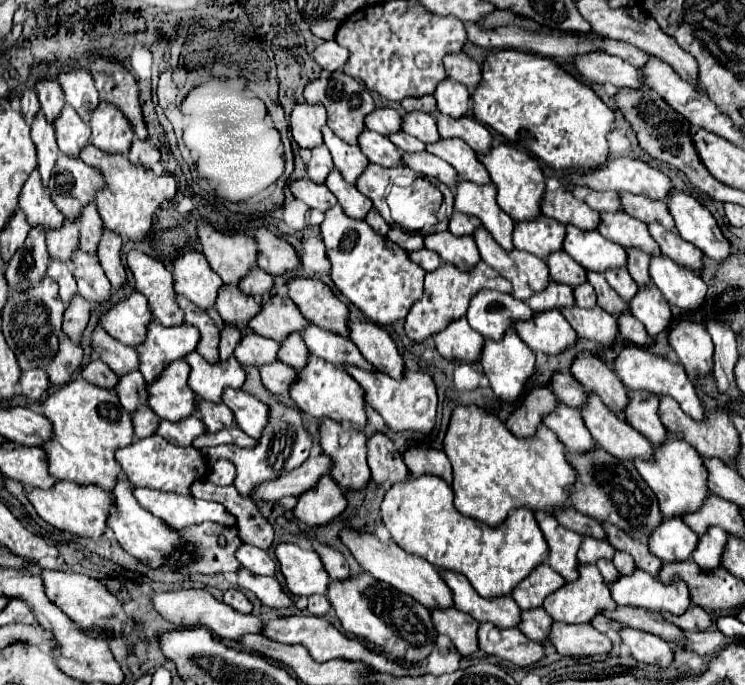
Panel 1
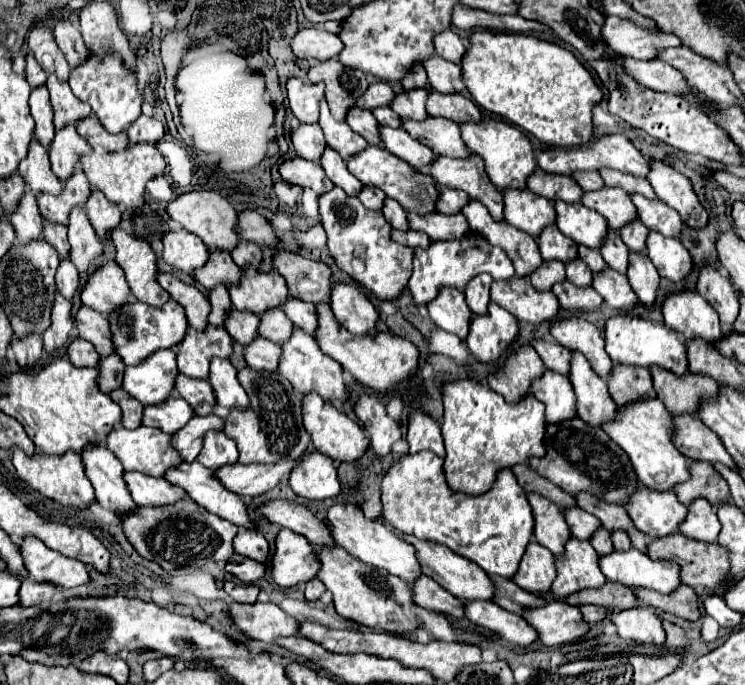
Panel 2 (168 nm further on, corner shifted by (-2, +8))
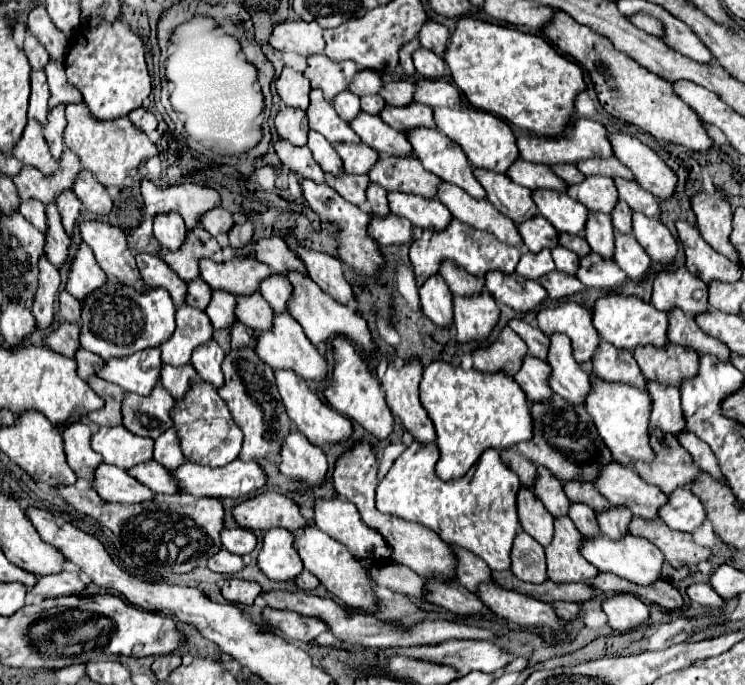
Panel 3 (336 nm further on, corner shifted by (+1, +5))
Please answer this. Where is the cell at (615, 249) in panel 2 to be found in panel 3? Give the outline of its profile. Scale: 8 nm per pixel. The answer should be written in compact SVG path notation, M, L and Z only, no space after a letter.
M590 212L586 222L586 240L592 252L602 258L614 258L614 228L612 218L608 214Z

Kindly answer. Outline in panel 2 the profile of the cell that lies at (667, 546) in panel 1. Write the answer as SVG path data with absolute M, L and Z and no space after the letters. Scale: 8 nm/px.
M639 487L637 491L633 491L625 509L627 509L631 521L635 523L635 527L649 537L663 537L663 535L677 531L679 523L687 515L687 507L683 503L679 503L679 499L673 491L653 491L649 487Z

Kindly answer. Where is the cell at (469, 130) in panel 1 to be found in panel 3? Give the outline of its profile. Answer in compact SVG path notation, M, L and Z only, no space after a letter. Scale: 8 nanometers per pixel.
M446 78L420 80L416 84L414 102L426 104L426 106L432 106L432 108L438 108L438 106L456 108L462 102L462 96L460 96L458 88L450 80L446 80Z

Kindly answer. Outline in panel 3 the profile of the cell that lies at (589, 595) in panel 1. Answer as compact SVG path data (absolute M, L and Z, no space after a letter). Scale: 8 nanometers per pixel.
M558 518L554 522L554 540L546 548L548 578L552 582L590 582L598 576L598 570L580 554L582 542L584 536L570 518Z

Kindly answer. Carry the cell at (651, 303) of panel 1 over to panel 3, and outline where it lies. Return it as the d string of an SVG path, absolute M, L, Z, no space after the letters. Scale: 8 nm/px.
M616 236L614 262L632 282L642 282L646 270L650 268L650 256L642 250L642 246L638 246L634 236Z

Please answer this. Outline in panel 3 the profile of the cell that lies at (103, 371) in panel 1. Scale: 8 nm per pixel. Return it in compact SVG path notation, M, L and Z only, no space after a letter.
M70 322L58 326L46 338L46 346L52 348L54 352L66 356L66 358L74 358L78 348L80 348L80 326L78 324L70 324Z

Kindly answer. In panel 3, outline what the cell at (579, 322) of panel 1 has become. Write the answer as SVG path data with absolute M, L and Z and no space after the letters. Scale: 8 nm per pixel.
M558 270L546 278L540 278L540 284L546 288L552 300L562 300L562 298L568 298L568 296L574 296L586 290L586 286L576 276L562 274Z

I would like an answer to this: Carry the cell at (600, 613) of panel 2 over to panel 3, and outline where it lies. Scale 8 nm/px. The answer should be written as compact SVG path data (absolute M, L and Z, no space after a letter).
M554 602L552 606L554 606L556 614L558 614L562 620L566 620L566 622L576 620L578 614L580 614L580 608L582 608L580 604L574 604L574 602Z

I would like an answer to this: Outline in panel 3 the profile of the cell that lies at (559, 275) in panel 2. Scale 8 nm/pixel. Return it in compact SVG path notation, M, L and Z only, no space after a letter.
M542 250L538 254L524 252L516 266L516 274L528 280L540 280L550 272L554 272L554 260L550 256L550 250Z

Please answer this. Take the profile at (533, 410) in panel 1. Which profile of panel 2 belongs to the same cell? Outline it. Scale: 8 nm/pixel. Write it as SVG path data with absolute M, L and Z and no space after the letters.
M531 345L513 347L505 355L503 365L497 371L493 371L487 377L487 381L489 387L501 393L507 401L519 401L523 395L529 393L531 381L543 375L543 371L545 365Z

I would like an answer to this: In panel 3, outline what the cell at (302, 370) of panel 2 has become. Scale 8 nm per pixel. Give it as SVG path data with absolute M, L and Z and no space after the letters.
M278 314L274 318L274 326L270 332L256 332L256 334L258 334L256 354L272 370L292 370L296 376L312 382L324 382L328 378L328 362L320 356L316 346L306 338L302 326L290 314Z

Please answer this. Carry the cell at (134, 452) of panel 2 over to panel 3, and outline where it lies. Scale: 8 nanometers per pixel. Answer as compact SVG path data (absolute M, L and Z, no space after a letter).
M112 426L100 428L100 432L92 436L92 448L104 456L106 464L130 470L136 464L152 460L154 440L136 436L124 426Z

